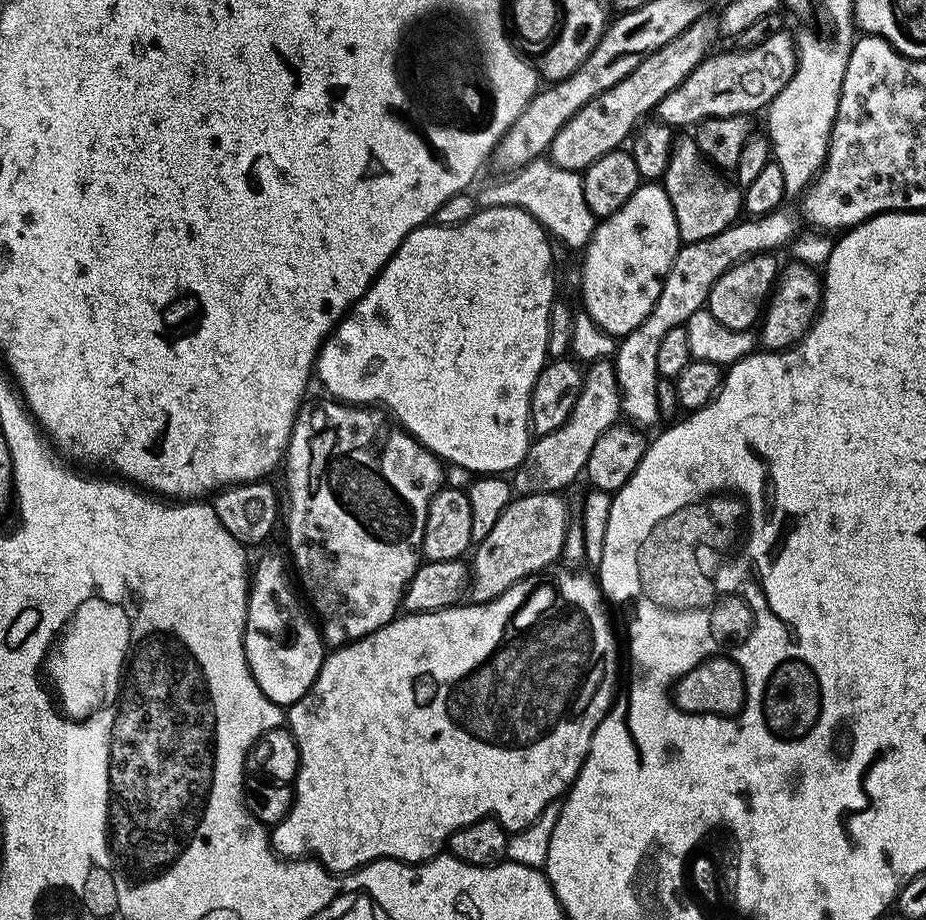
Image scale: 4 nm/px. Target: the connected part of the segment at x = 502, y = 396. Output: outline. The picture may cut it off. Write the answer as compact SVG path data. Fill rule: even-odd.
M485 208L473 212L466 222L444 228L441 224L429 222L423 228L416 228L398 246L392 259L376 275L376 281L366 290L357 304L352 305L348 315L333 328L320 353L316 356L314 376L333 396L348 406L379 406L405 432L409 432L423 448L428 448L449 465L457 464L471 474L512 474L524 463L530 450L530 393L534 382L549 359L546 350L548 341L548 319L556 292L556 280L552 277L554 265L551 258L550 237L539 222L521 208Z

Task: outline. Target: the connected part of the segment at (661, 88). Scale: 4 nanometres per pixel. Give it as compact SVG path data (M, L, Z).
M702 14L690 27L682 30L678 38L654 50L654 54L647 56L629 76L622 78L622 82L586 102L586 106L575 112L552 139L552 144L547 150L552 163L562 166L562 170L583 173L585 168L602 158L602 154L610 154L619 149L623 145L620 143L633 135L632 127L647 112L655 113L662 98L674 91L710 55L716 36L718 37L717 17Z

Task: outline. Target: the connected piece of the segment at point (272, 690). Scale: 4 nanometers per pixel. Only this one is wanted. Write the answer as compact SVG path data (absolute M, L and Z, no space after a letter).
M264 556L257 564L255 561L250 572L244 653L262 694L281 706L290 706L308 693L326 655L324 637L320 635L317 621L306 611L294 584L293 588L278 557Z

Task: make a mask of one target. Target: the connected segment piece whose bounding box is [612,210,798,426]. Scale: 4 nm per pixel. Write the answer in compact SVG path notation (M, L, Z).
M777 210L766 216L741 219L722 230L722 234L714 234L714 238L702 238L702 242L681 243L678 254L662 282L662 294L658 294L654 310L640 326L619 341L612 358L620 391L620 411L625 421L644 426L642 424L652 424L656 419L661 419L658 402L660 372L657 359L662 338L666 337L672 327L687 325L691 315L707 305L714 282L718 282L718 278L726 274L726 270L730 270L738 261L747 256L772 254L777 251L775 248L783 249L792 243L798 233L798 226L795 218L784 211Z

